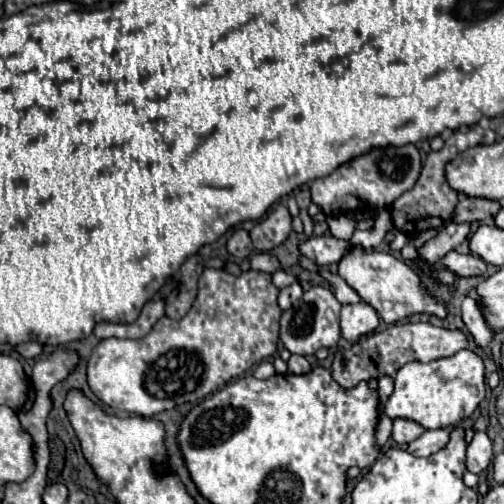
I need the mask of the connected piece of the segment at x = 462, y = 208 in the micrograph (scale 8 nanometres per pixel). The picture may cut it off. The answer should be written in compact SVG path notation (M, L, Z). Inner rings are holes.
M460 196L452 222L460 222L460 224L464 224L464 222L484 222L484 220L494 218L498 214L498 210L500 210L500 202Z

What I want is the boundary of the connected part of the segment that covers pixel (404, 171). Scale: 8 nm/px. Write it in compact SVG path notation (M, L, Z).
M414 144L402 146L402 148L376 148L368 154L362 154L354 158L352 162L336 168L330 176L318 178L310 184L312 202L326 214L326 216L338 216L342 212L350 212L354 206L368 206L368 208L380 208L390 206L400 194L410 190L418 176L420 176L420 152Z

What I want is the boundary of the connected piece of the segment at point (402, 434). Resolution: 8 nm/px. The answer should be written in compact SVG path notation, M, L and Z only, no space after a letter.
M394 420L394 428L392 428L392 440L398 444L410 444L412 440L420 438L424 434L424 428L418 422L412 420Z

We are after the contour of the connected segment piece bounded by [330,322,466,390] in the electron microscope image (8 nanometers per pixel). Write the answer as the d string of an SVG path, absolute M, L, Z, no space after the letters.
M396 324L386 328L384 332L374 332L370 336L360 338L348 350L340 350L332 358L332 378L346 390L358 386L362 380L368 382L372 378L394 376L400 366L408 362L432 362L444 356L452 356L458 350L466 348L466 336L460 330L436 328L432 324Z

